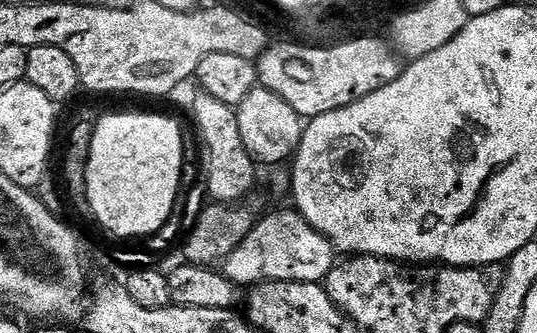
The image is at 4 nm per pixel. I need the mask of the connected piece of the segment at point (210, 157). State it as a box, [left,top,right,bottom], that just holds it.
[195,99,257,205]

